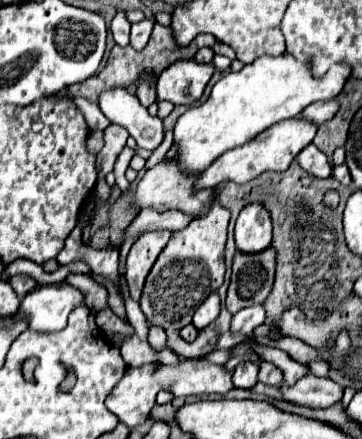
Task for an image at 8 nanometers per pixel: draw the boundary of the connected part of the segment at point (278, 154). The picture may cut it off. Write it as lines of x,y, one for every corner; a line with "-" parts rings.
295,116
291,120
283,120
279,124
273,124
271,128
259,132
259,136
255,136
255,140
249,140
249,144
243,144
241,148
231,148
229,152
225,152
223,156
219,156
215,160
215,164
211,164
211,168
207,168
205,172
201,172
199,180
197,180
197,188
215,188
219,184
225,182
249,182
253,178
257,178
259,174
267,172
267,170
287,170
289,164
293,162
293,158
307,146
313,142
317,134
317,124
307,122
301,116

